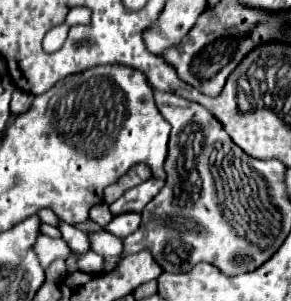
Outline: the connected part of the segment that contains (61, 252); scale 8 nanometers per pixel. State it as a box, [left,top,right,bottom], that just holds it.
[36,233,68,269]

